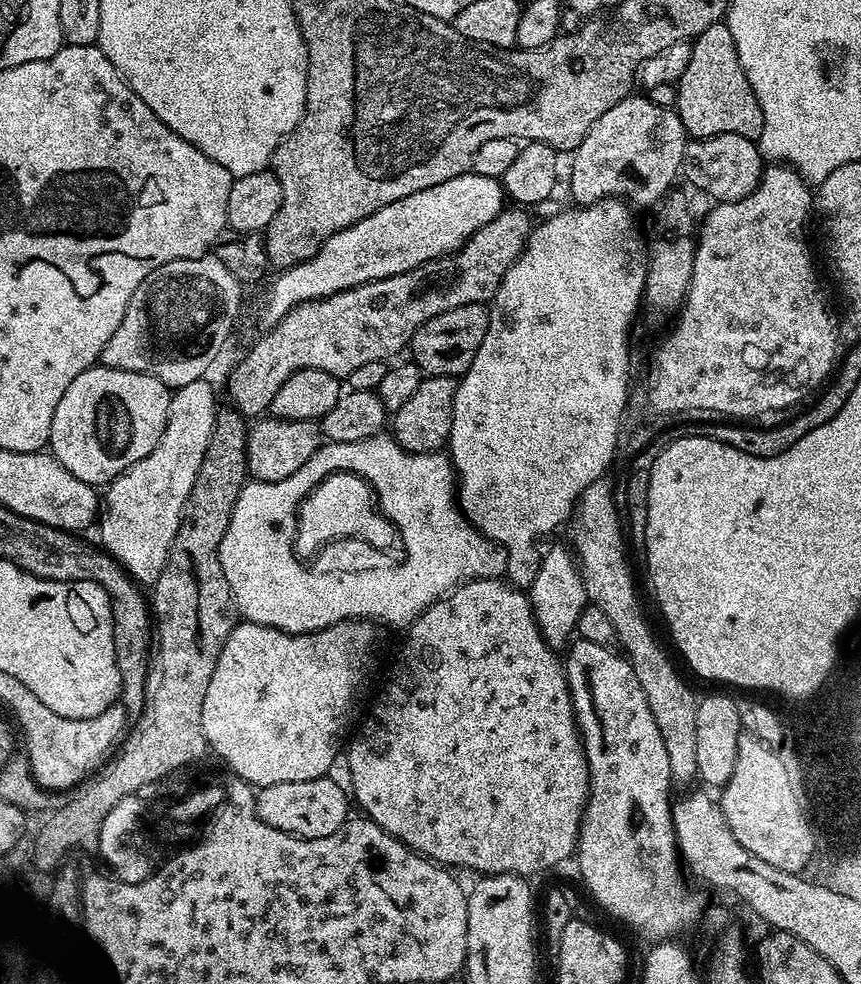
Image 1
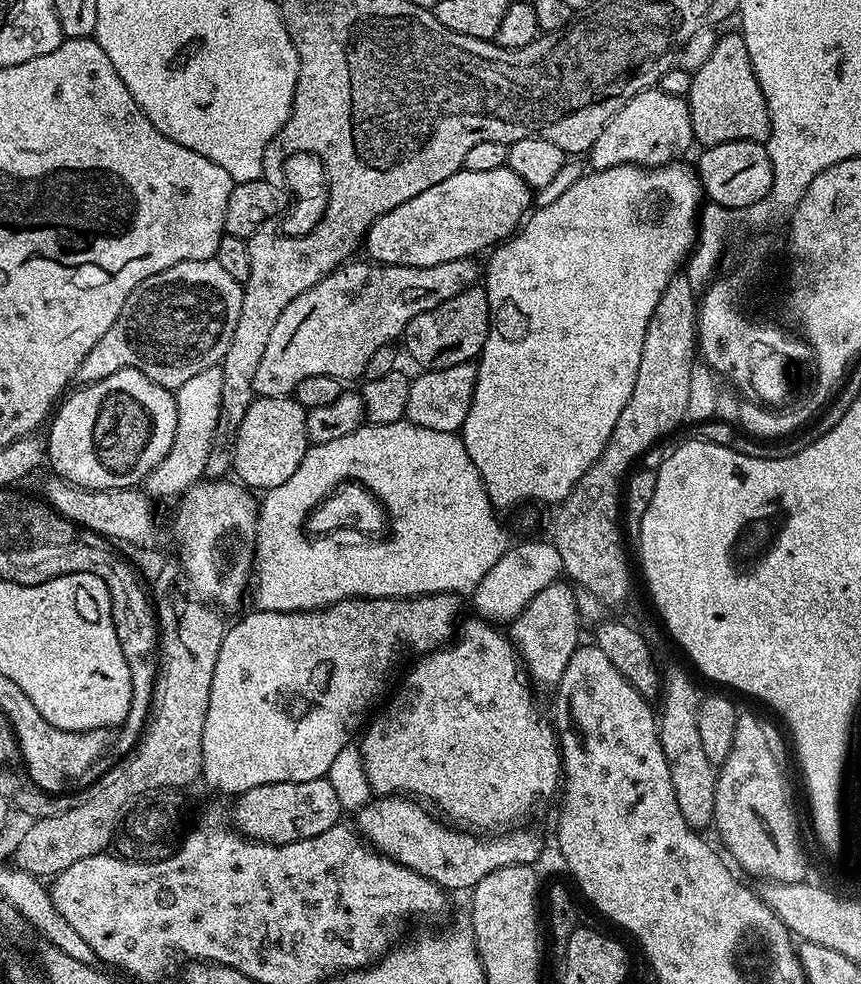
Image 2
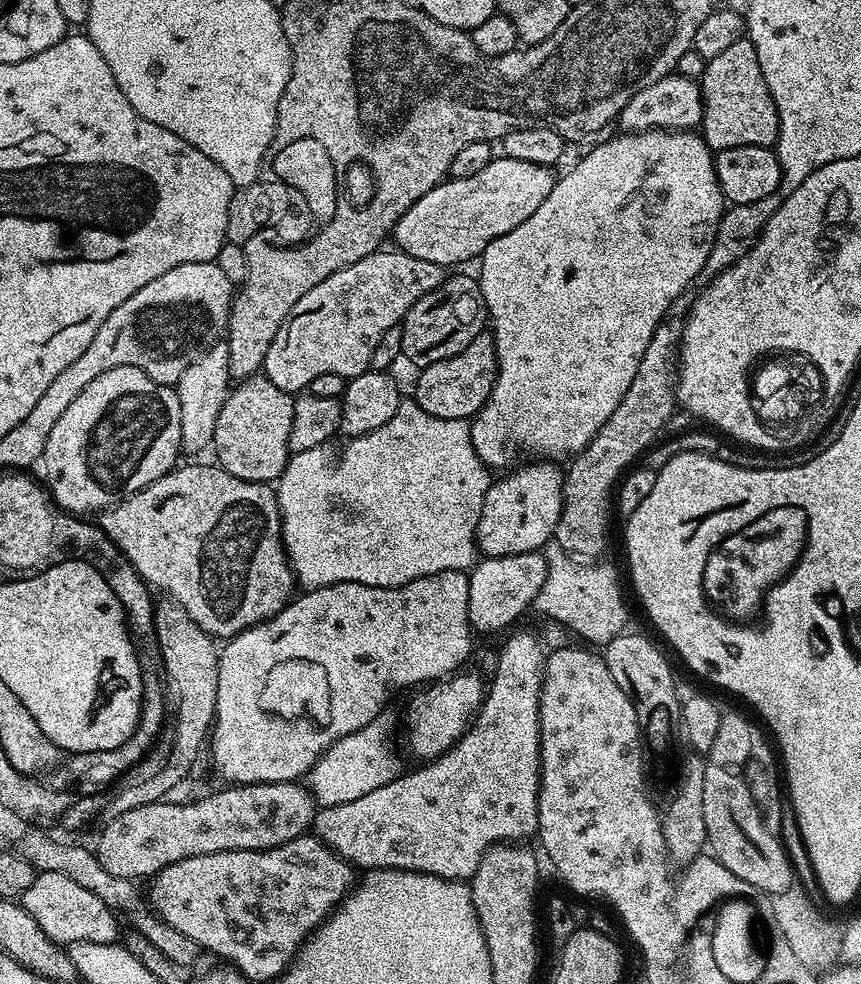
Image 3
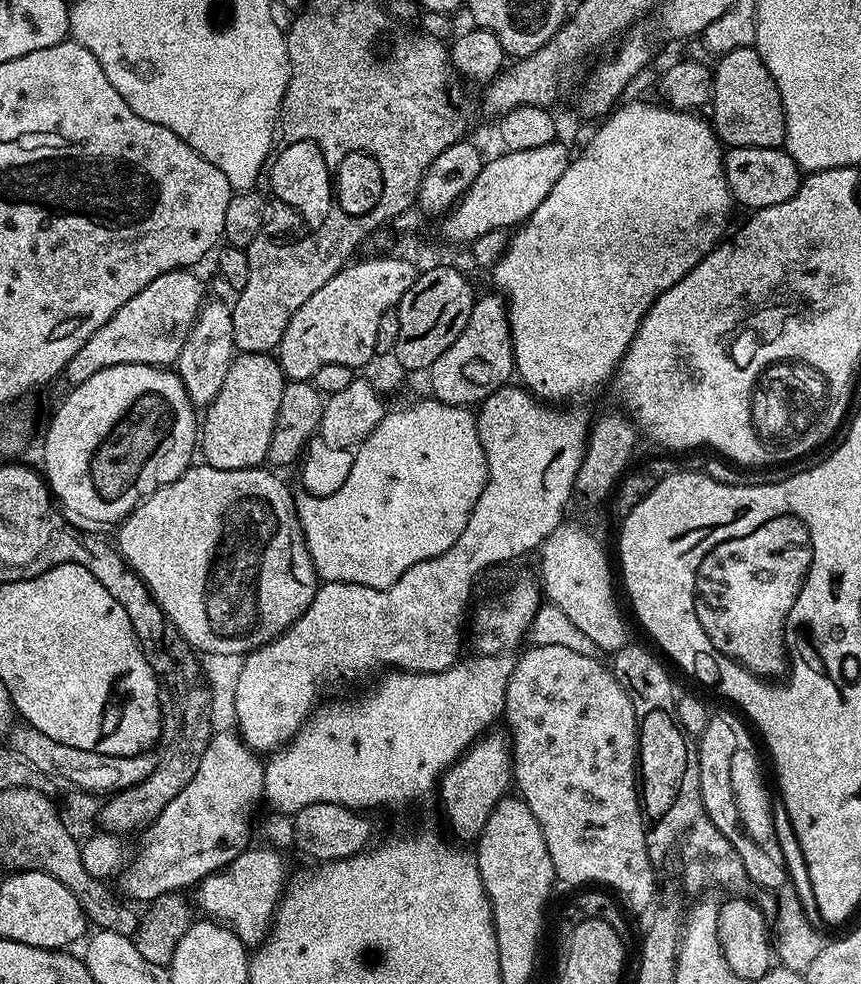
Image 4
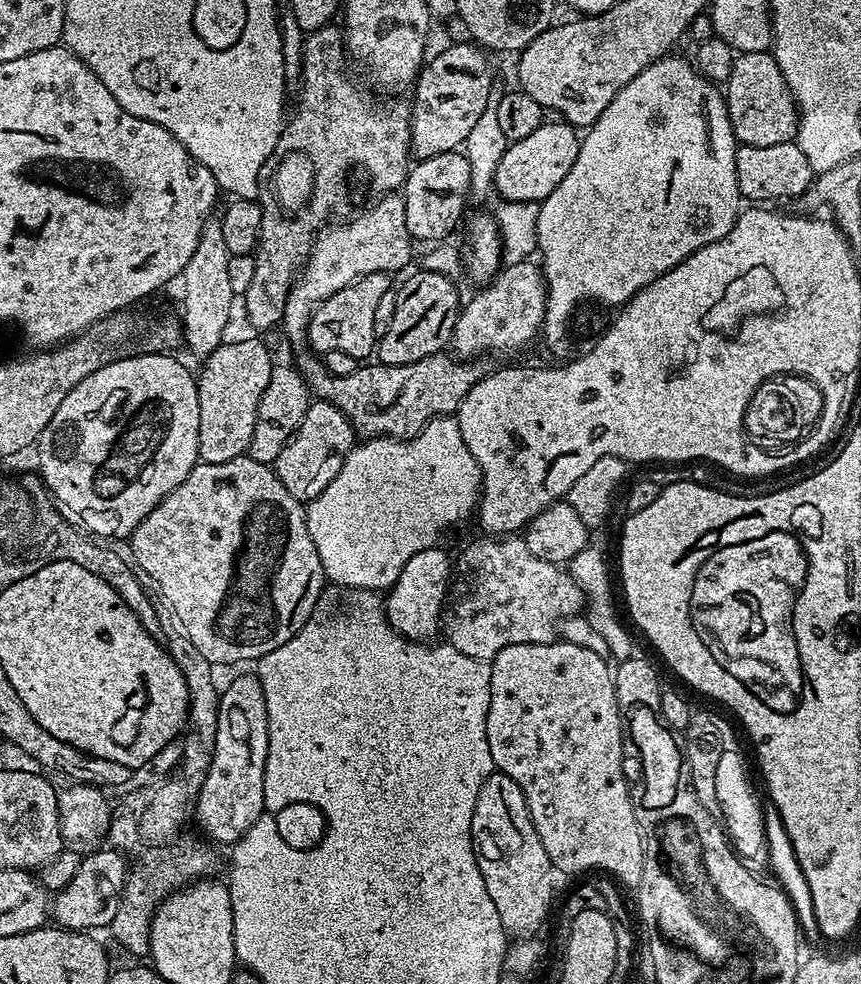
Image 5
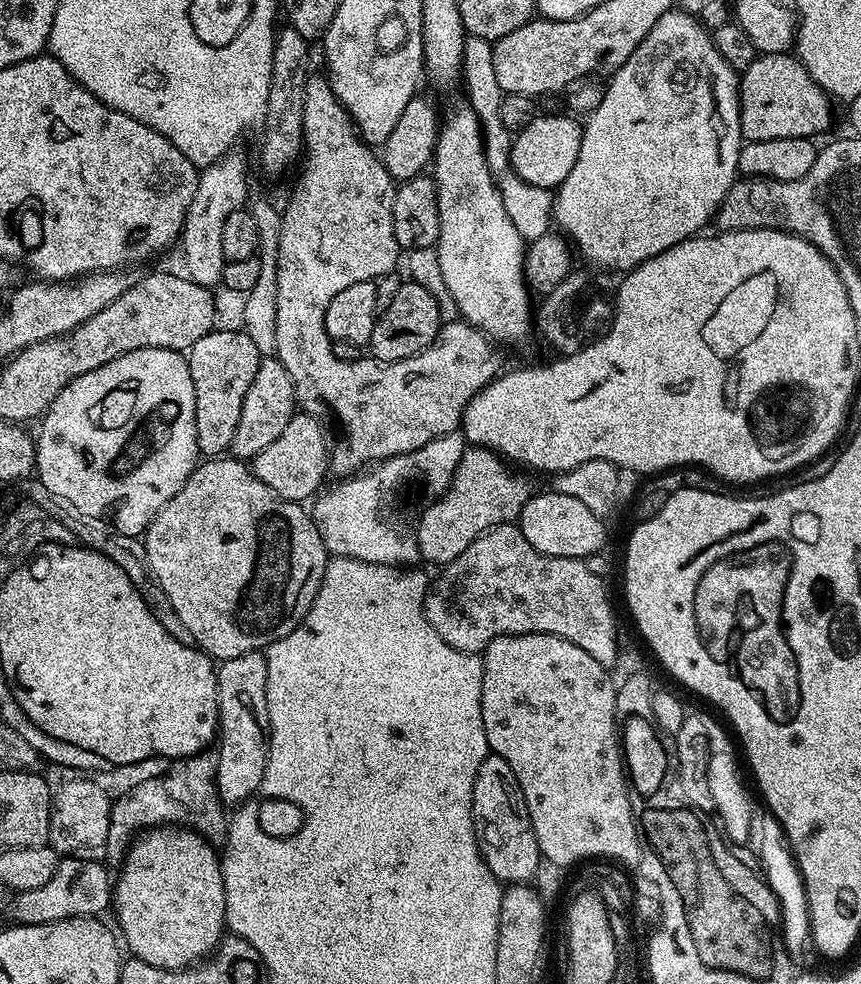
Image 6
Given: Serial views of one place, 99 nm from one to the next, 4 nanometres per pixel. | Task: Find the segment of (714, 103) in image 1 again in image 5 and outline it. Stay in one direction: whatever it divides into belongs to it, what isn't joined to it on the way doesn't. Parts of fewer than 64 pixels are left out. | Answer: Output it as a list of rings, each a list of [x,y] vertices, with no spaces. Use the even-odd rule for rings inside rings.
[[[771,51],[741,52],[736,56],[726,85],[726,99],[732,133],[740,144],[778,146],[782,142],[795,141],[800,109]]]

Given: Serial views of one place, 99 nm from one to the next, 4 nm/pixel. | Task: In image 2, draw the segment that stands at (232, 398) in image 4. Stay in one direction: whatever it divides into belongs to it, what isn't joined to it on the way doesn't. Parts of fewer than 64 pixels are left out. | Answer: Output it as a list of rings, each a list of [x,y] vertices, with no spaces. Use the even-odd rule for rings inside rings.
[[[257,396],[256,399],[253,400],[250,410],[246,410],[246,415],[242,417],[242,424],[238,426],[238,430],[232,442],[232,472],[234,473],[235,479],[249,490],[257,490],[256,488],[260,488],[259,490],[267,490],[274,486],[282,486],[282,482],[286,482],[286,478],[293,476],[294,470],[298,470],[298,466],[302,466],[302,458],[309,450],[310,441],[306,434],[307,417],[308,409],[302,407],[292,396]]]

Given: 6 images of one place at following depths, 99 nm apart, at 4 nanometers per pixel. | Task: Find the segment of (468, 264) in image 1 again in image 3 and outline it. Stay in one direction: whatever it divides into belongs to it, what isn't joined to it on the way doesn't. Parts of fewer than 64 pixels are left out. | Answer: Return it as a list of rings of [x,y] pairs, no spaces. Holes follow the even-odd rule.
[[[399,250],[384,251],[371,252],[366,258],[330,274],[326,282],[318,282],[314,290],[309,290],[302,298],[298,298],[286,322],[282,322],[282,330],[274,334],[274,342],[270,342],[270,351],[266,353],[266,362],[262,369],[262,375],[274,382],[278,390],[300,394],[321,374],[338,374],[351,378],[369,371],[374,346],[378,346],[382,334],[397,327],[410,306],[414,306],[418,298],[434,290],[446,278],[445,269],[441,265],[426,262],[422,258],[410,258],[410,254]]]

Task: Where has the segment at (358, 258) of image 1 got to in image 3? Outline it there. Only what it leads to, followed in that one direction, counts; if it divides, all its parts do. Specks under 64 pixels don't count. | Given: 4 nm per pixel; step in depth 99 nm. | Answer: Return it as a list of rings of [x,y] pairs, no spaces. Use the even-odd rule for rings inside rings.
[[[501,155],[494,158],[478,174],[457,176],[445,179],[443,184],[434,186],[402,218],[398,218],[394,229],[395,247],[401,252],[410,254],[410,258],[422,258],[426,262],[434,262],[441,266],[448,264],[464,264],[467,260],[475,261],[486,245],[494,242],[494,238],[502,238],[502,234],[510,234],[514,226],[522,226],[542,202],[546,202],[546,194],[556,185],[557,173],[549,166],[538,166],[534,162],[518,162],[518,158],[506,158]]]

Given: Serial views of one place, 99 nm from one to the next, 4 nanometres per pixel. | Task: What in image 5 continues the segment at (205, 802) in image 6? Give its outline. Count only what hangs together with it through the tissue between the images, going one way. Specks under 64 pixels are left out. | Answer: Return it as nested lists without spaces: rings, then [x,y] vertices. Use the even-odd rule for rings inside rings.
[[[204,716],[204,720],[196,720],[196,724],[187,724],[183,740],[184,748],[182,744],[176,768],[159,782],[152,782],[156,784],[149,788],[128,792],[120,801],[115,801],[108,827],[107,843],[119,853],[132,854],[139,859],[125,871],[117,913],[108,927],[115,940],[136,956],[145,957],[149,953],[152,920],[169,896],[199,879],[218,878],[227,871],[227,859],[215,845],[187,832],[188,823],[193,823],[194,805],[202,782],[206,782],[214,754],[212,720]]]

